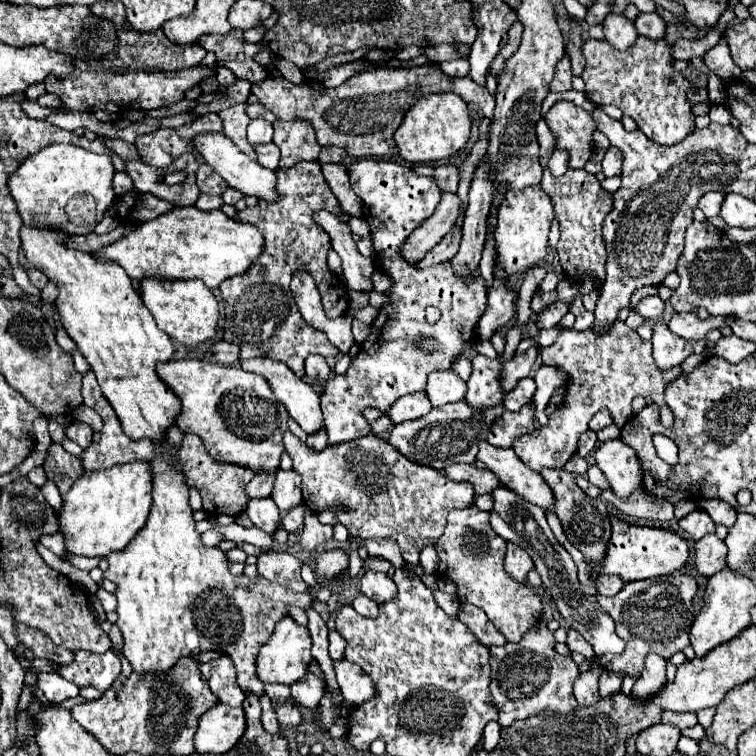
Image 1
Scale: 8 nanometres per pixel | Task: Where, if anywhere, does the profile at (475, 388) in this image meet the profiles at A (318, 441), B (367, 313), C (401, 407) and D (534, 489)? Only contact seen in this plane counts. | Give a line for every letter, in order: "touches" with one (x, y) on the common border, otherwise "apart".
A: apart
B: apart
C: apart
D: apart

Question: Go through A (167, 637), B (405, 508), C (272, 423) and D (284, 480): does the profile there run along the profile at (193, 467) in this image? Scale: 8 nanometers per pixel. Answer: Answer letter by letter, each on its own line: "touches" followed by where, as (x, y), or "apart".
A: touches (182, 468)
B: apart
C: touches (215, 458)
D: apart

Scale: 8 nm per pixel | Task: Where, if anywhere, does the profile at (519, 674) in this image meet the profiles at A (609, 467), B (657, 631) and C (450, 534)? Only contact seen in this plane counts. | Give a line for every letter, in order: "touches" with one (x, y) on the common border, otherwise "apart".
A: apart
B: apart
C: touches (523, 633)

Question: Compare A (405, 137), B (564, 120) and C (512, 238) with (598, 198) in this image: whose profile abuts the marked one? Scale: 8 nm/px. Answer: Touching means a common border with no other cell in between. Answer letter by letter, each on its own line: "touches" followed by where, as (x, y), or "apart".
A: apart
B: touches (551, 133)
C: touches (548, 197)

